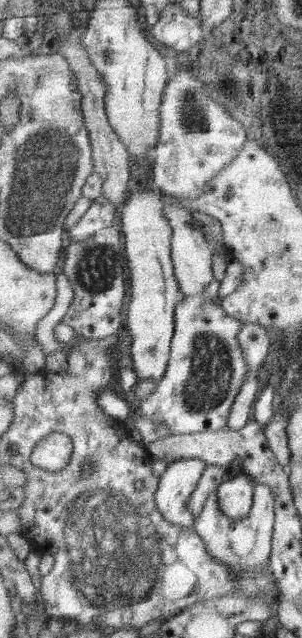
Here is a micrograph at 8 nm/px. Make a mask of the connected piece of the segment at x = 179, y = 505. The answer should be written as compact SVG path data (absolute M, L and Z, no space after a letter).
M180 458L171 463L169 469L160 478L159 491L156 491L156 502L159 504L159 509L163 515L167 516L169 522L175 523L177 529L195 528L197 515L191 513L188 503L199 485L200 479L203 478L203 473L205 473L205 468L208 465L205 462L202 459Z

